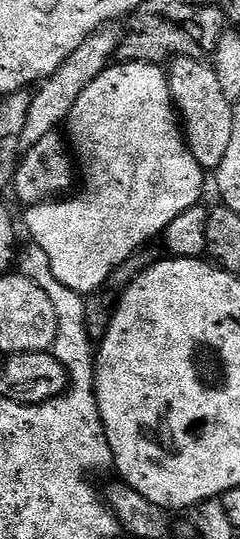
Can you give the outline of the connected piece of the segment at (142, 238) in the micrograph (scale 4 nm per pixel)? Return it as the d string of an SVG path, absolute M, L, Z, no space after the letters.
M135 61L111 64L95 81L88 83L84 95L80 95L80 99L76 99L76 107L72 107L70 112L69 129L68 137L72 142L72 153L81 165L80 181L81 184L83 181L86 186L83 187L82 193L75 192L69 199L55 199L41 205L29 206L25 210L26 229L30 232L31 238L29 240L38 245L44 251L44 255L48 255L48 263L52 263L52 275L56 275L56 279L60 279L60 283L64 283L64 287L83 295L89 295L103 288L107 279L112 275L112 271L116 271L116 267L120 267L120 263L124 263L124 259L128 259L134 253L139 252L145 246L142 245L145 241L152 240L154 236L157 238L162 235L169 227L169 224L182 212L188 211L189 208L197 206L202 201L202 177L204 177L204 171L200 167L200 163L196 163L192 151L186 145L178 110L175 109L174 100L172 99L170 79L167 70L162 65L149 65L148 63L136 63Z

